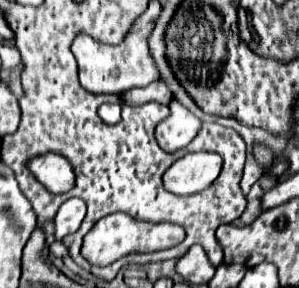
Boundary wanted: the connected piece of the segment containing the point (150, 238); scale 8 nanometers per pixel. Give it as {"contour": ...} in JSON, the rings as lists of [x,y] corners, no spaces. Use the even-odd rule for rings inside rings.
{"contour":[[[113,213],[107,215],[105,219],[99,219],[95,227],[85,235],[81,255],[91,263],[91,265],[111,265],[113,261],[129,255],[129,253],[149,253],[173,247],[185,239],[185,231],[179,225],[171,223],[145,223],[137,221],[131,215],[125,213]],[[181,233],[181,235],[179,235]]]}

